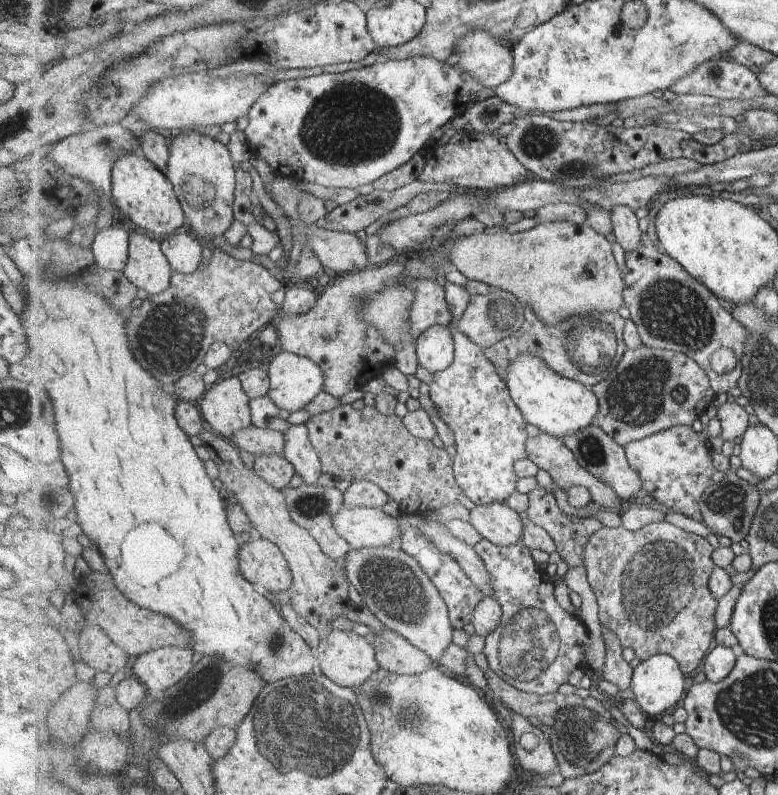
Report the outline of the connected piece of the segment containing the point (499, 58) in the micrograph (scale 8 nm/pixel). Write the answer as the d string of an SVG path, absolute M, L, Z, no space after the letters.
M477 28L467 34L465 40L459 40L458 66L463 72L471 74L485 88L496 88L513 76L515 58L512 48L503 46L493 34Z

